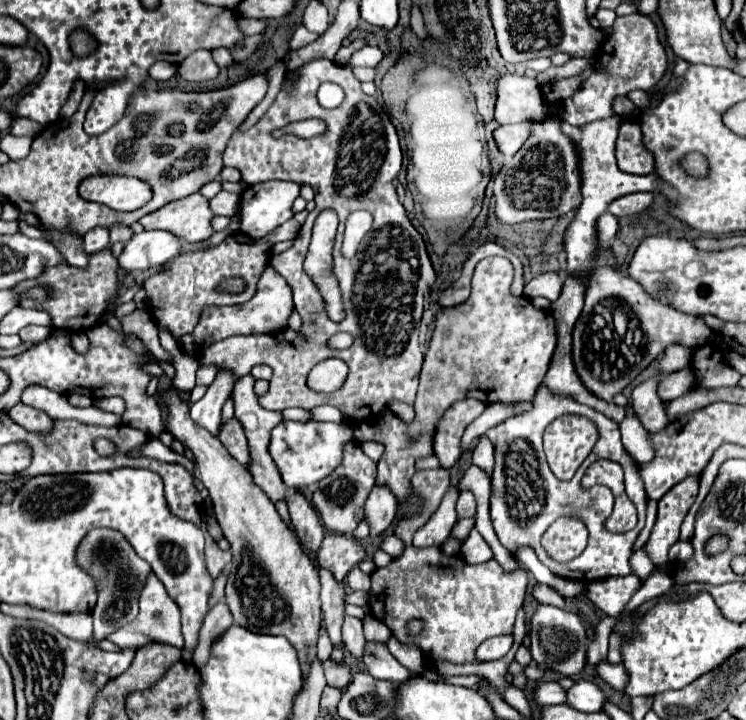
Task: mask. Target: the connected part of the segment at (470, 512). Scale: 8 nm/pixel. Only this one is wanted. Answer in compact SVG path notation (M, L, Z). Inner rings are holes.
M460 492L456 502L456 514L458 518L468 518L476 514L476 500L472 492Z

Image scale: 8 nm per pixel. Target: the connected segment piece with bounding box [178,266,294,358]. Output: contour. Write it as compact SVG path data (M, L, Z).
M268 266L258 282L258 292L256 296L240 306L208 306L202 310L200 322L196 326L196 330L192 334L186 334L186 338L182 338L182 342L178 342L178 346L182 348L184 354L194 354L194 358L202 356L202 350L206 350L206 346L220 342L224 338L230 336L250 336L250 334L276 334L282 332L282 328L288 326L288 318L294 310L294 302L292 302L292 292L288 282L278 276L278 272Z

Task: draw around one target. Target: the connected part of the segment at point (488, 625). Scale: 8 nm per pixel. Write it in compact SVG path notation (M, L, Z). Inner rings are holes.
M444 468L418 470L414 474L412 490L416 496L420 496L422 508L418 512L404 514L394 526L394 536L404 542L404 552L398 558L392 558L388 566L376 568L370 574L372 578L372 588L368 592L370 614L378 618L382 624L386 624L392 636L400 644L418 646L428 666L434 666L438 660L446 660L452 664L468 664L468 662L478 664L476 648L486 638L512 632L516 612L524 602L528 586L526 570L506 574L496 560L488 560L486 564L474 566L468 564L462 556L446 556L440 546L416 548L412 544L410 536L416 532L416 524L424 524L424 518L430 518L438 510L448 488L450 488L450 472ZM436 570L442 572L440 578L430 574ZM412 618L420 618L426 622L424 630L418 636L410 636L406 632L406 624Z

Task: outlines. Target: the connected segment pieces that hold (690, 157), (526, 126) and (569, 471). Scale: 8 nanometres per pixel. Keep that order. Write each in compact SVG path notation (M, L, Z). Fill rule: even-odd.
M692 152L692 154L686 154L686 158L682 158L682 168L686 168L686 172L690 174L690 176L706 176L706 170L708 170L708 166L706 166L706 158L702 156L702 154L698 154L698 152Z
M522 122L522 124L510 124L510 126L500 126L494 132L494 138L498 142L498 148L506 156L514 156L520 146L526 142L530 136L530 126L532 122Z
M580 416L556 418L544 432L544 452L550 470L560 480L572 478L599 438L596 426Z

